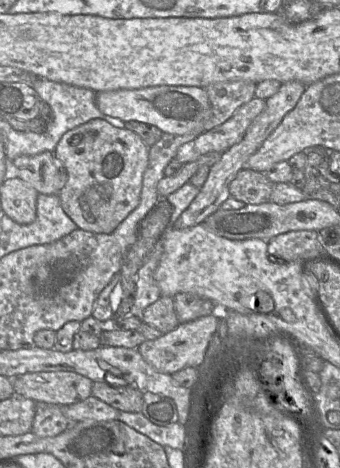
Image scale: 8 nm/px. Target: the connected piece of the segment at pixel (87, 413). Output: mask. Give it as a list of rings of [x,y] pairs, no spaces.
[[[90,395],[88,398],[69,405],[60,406],[61,412],[71,422],[84,420],[117,420],[120,411]]]

